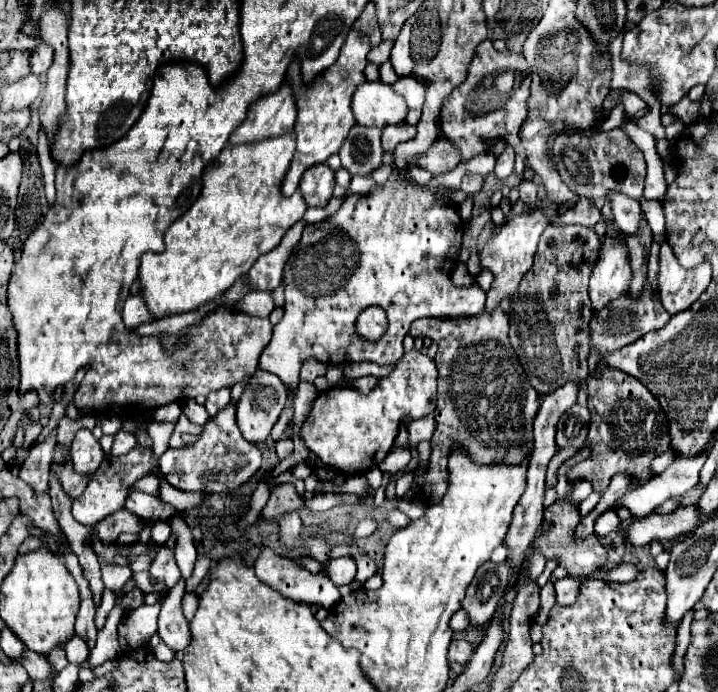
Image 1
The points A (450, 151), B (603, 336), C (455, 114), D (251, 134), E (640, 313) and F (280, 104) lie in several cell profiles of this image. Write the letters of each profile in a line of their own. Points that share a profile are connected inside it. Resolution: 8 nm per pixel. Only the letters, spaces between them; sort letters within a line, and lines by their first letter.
A
B E
C
D F

